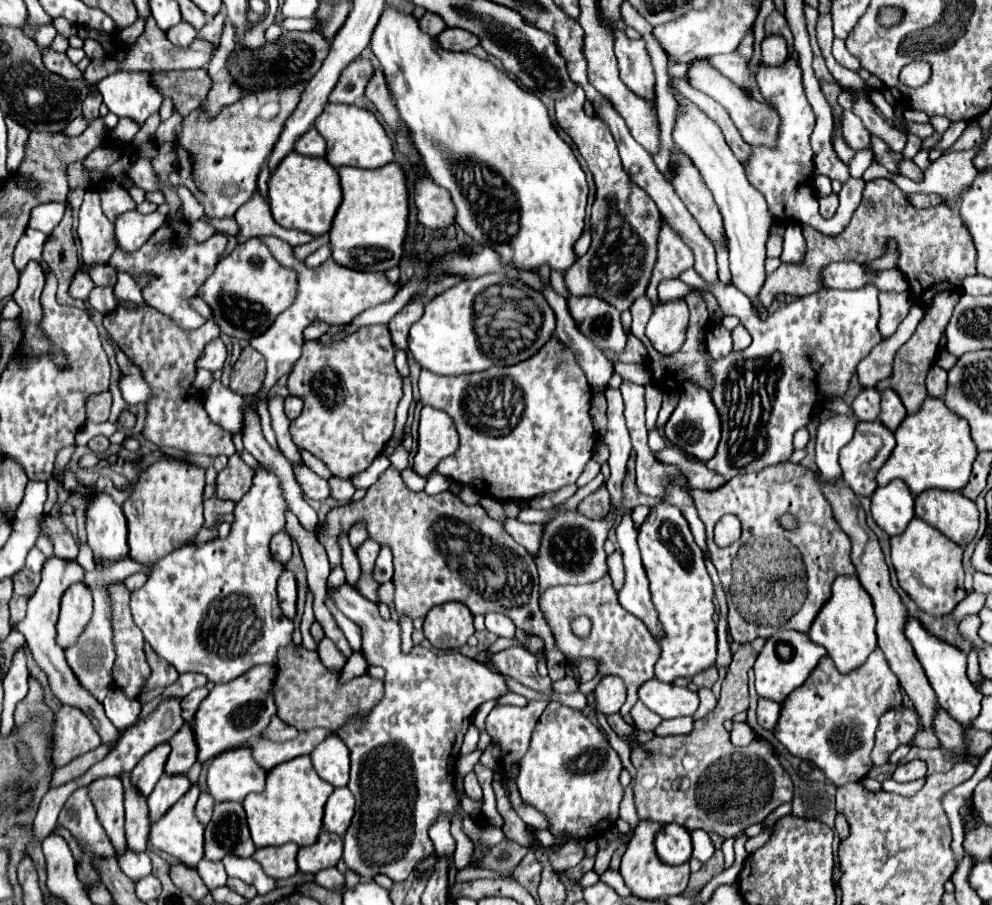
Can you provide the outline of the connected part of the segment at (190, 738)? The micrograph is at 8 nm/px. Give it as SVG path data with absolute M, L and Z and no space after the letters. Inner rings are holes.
M186 722L180 728L180 732L176 732L176 736L172 736L170 746L172 746L172 752L166 760L166 768L164 768L166 774L186 774L198 756L198 752L196 752L198 746L196 746L190 722Z

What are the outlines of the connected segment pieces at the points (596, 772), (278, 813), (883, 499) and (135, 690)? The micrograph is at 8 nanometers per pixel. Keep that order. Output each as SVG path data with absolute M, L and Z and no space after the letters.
M550 702L532 732L528 752L520 760L520 776L516 784L522 800L548 816L550 830L554 834L570 832L574 836L598 838L618 820L618 808L624 795L624 789L618 782L620 772L622 772L620 756L608 744L602 730L594 726L580 710L574 710L560 702Z
M310 756L292 758L268 770L264 792L250 794L242 802L256 848L282 846L284 842L296 842L298 846L308 846L316 842L316 836L322 830L320 818L324 814L324 804L332 792L334 786L316 776Z
M892 480L886 486L876 488L870 506L874 522L890 536L904 532L914 518L914 496L902 480Z
M116 582L108 586L108 596L110 596L110 604L112 604L112 642L114 642L114 652L116 652L116 662L112 668L112 678L114 678L114 686L120 688L128 698L138 698L148 676L150 676L150 666L144 658L144 638L140 628L134 624L132 614L130 614L130 590L126 588L124 582Z

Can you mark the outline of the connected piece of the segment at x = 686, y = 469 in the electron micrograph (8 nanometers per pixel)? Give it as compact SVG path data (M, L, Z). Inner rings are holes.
M666 446L656 458L664 464L676 466L680 470L680 474L686 478L686 484L694 490L716 490L726 482L724 476L708 470L704 462L688 456L686 452L682 452L674 446Z

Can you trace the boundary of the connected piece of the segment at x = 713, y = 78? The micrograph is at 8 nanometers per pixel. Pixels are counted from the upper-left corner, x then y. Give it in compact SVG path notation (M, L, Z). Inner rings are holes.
M696 62L696 64L688 70L688 76L686 76L686 78L688 78L688 82L690 82L694 88L698 88L700 92L712 96L716 102L720 102L720 104L728 110L728 114L730 114L730 118L734 120L734 124L736 124L738 132L742 134L744 142L748 142L748 144L766 144L766 146L772 146L772 144L774 144L776 128L778 128L780 118L776 116L776 112L774 112L768 104L762 104L762 102L758 102L758 100L754 100L754 98L748 98L736 84L732 84L726 76L722 76L722 74L720 74L716 68L712 68L708 62Z

